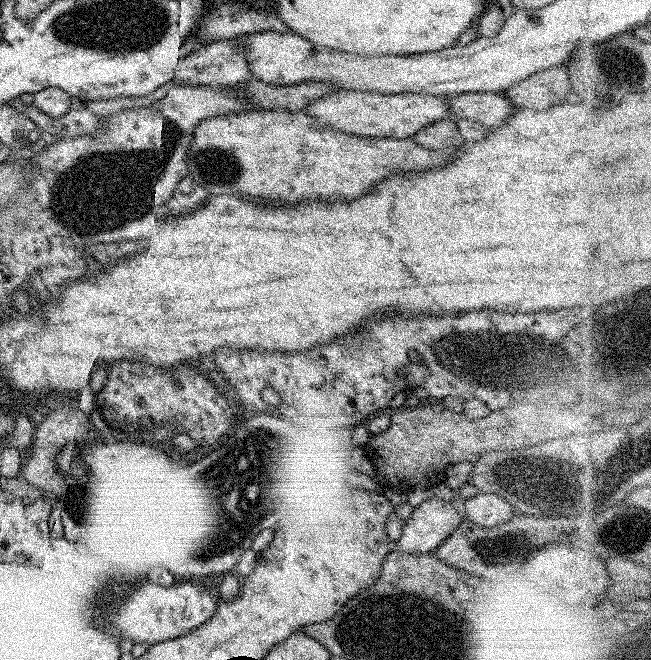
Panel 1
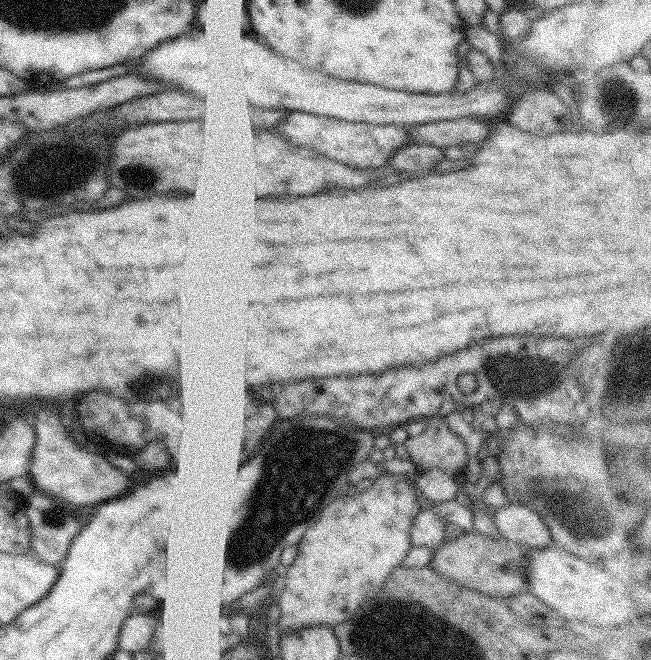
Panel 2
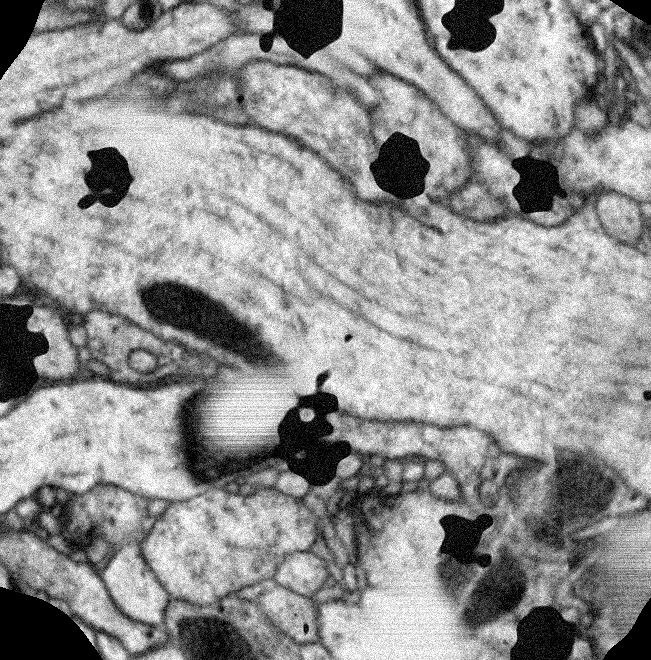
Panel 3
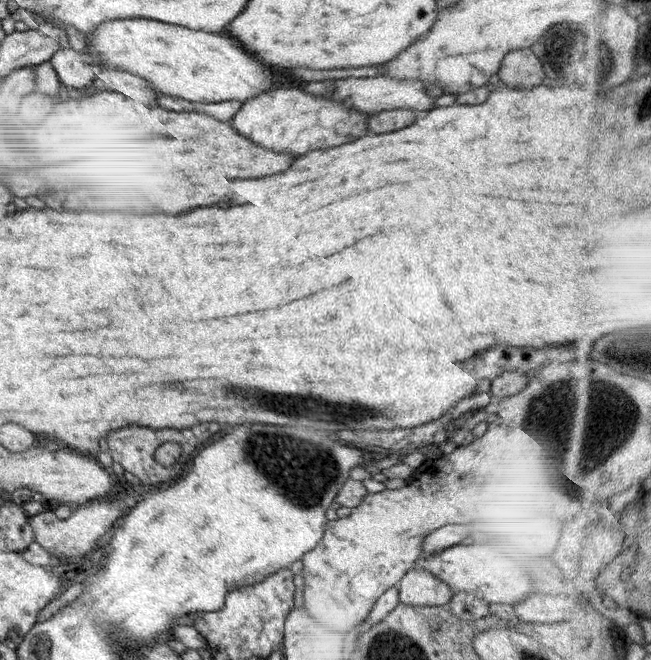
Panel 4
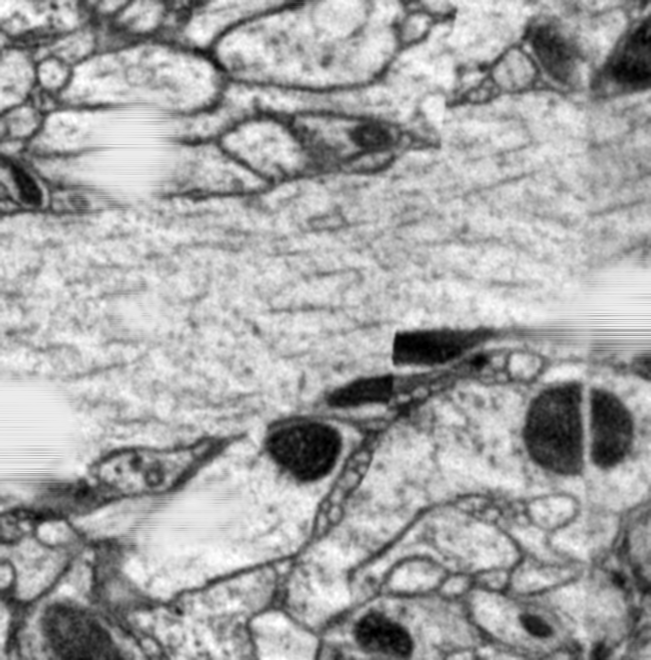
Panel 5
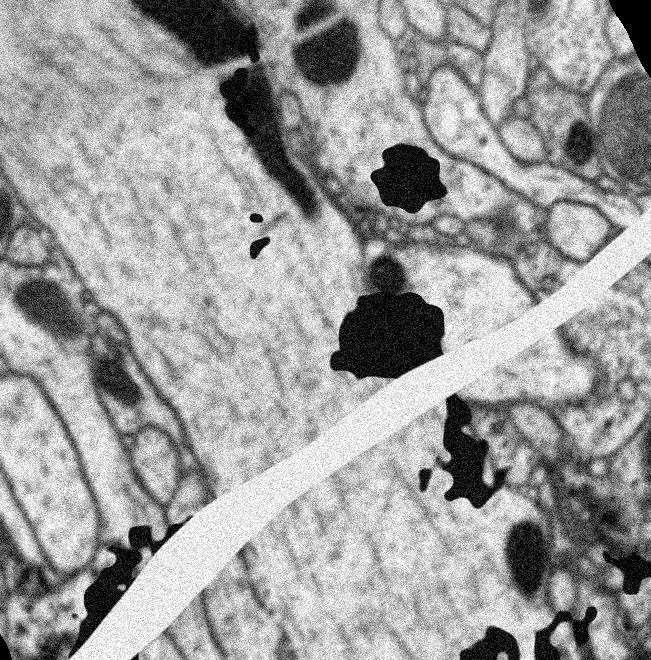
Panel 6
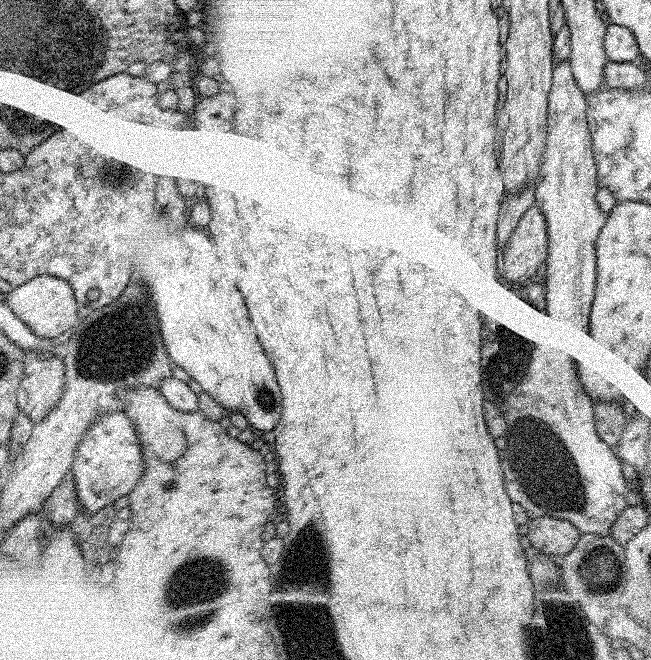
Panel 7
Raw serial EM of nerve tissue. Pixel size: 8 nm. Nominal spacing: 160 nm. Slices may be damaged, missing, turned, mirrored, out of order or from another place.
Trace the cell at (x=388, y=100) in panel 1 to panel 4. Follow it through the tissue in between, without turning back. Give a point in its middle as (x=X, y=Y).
(x=283, y=119)

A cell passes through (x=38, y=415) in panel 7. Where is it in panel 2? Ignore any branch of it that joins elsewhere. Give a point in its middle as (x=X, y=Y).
(x=480, y=564)

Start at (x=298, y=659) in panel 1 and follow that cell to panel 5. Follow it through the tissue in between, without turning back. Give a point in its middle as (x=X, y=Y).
(x=285, y=650)

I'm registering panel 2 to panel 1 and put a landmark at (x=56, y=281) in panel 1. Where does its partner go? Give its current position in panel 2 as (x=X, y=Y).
(x=33, y=255)

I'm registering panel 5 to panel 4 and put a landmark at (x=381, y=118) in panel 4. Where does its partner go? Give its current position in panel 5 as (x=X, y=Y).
(x=373, y=156)

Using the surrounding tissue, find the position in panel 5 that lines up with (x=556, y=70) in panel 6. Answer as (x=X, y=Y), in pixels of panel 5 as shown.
(x=456, y=649)

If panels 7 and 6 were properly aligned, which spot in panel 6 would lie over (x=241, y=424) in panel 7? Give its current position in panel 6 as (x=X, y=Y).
(x=390, y=233)

